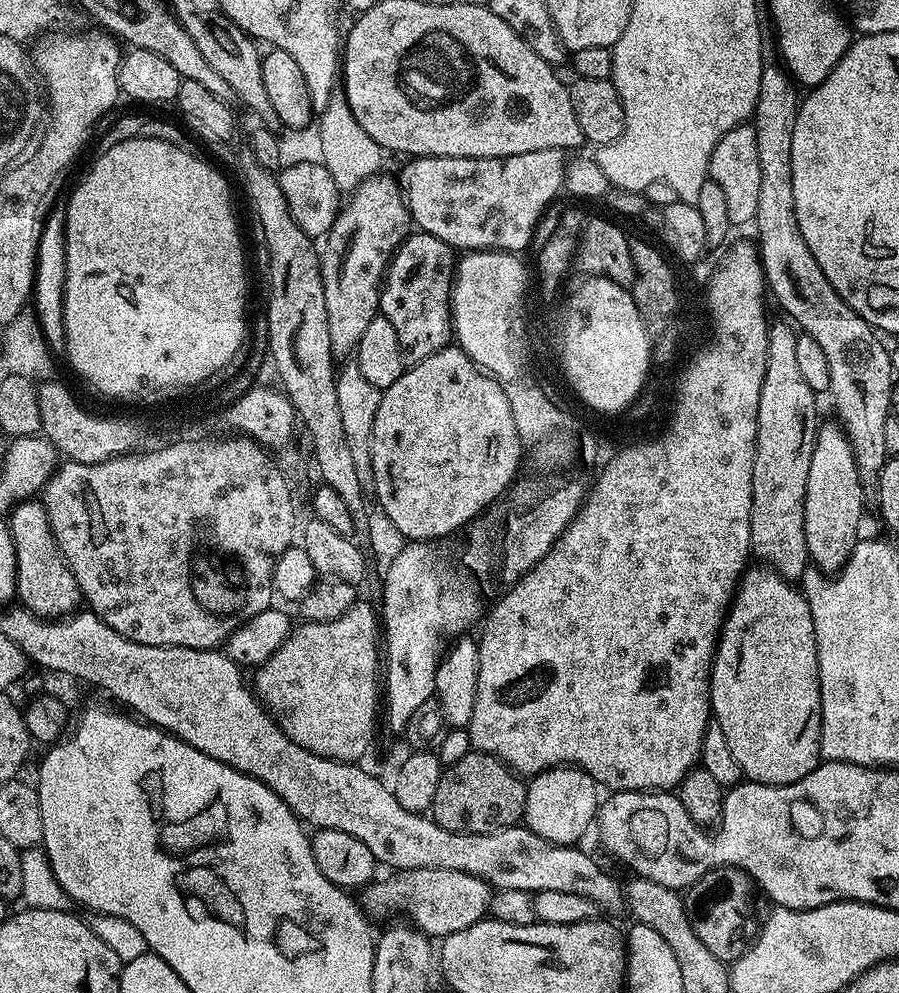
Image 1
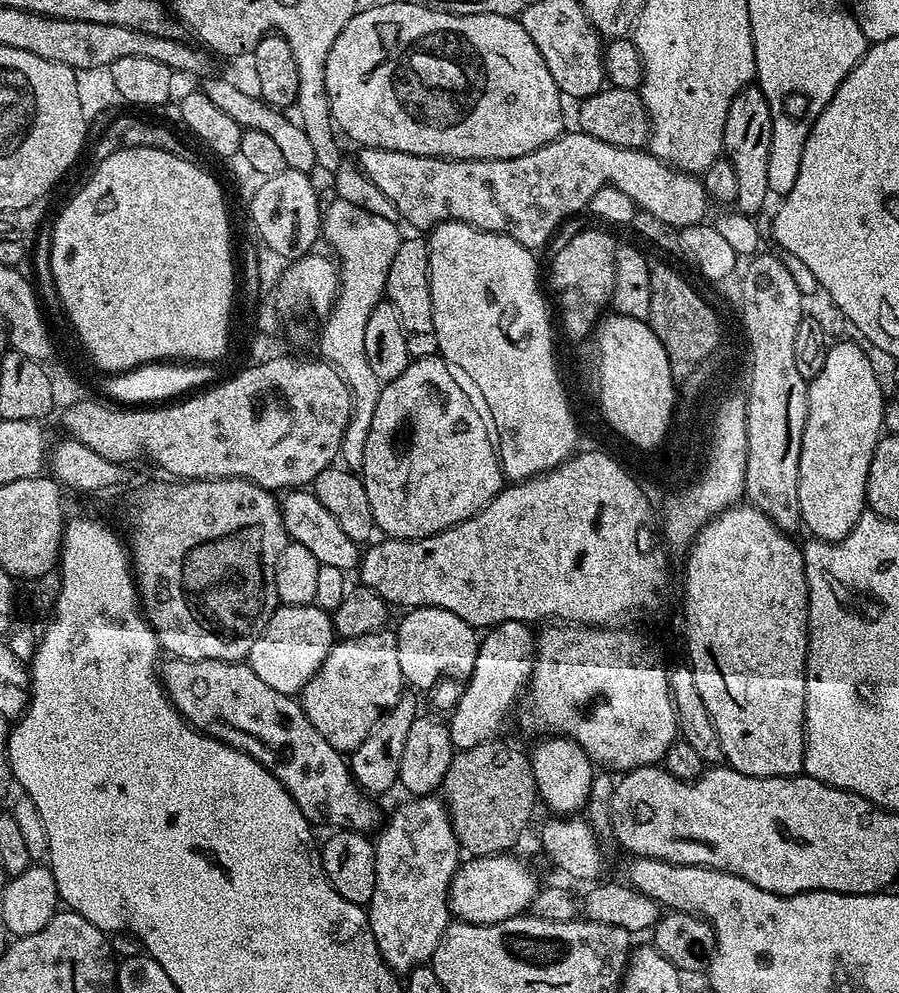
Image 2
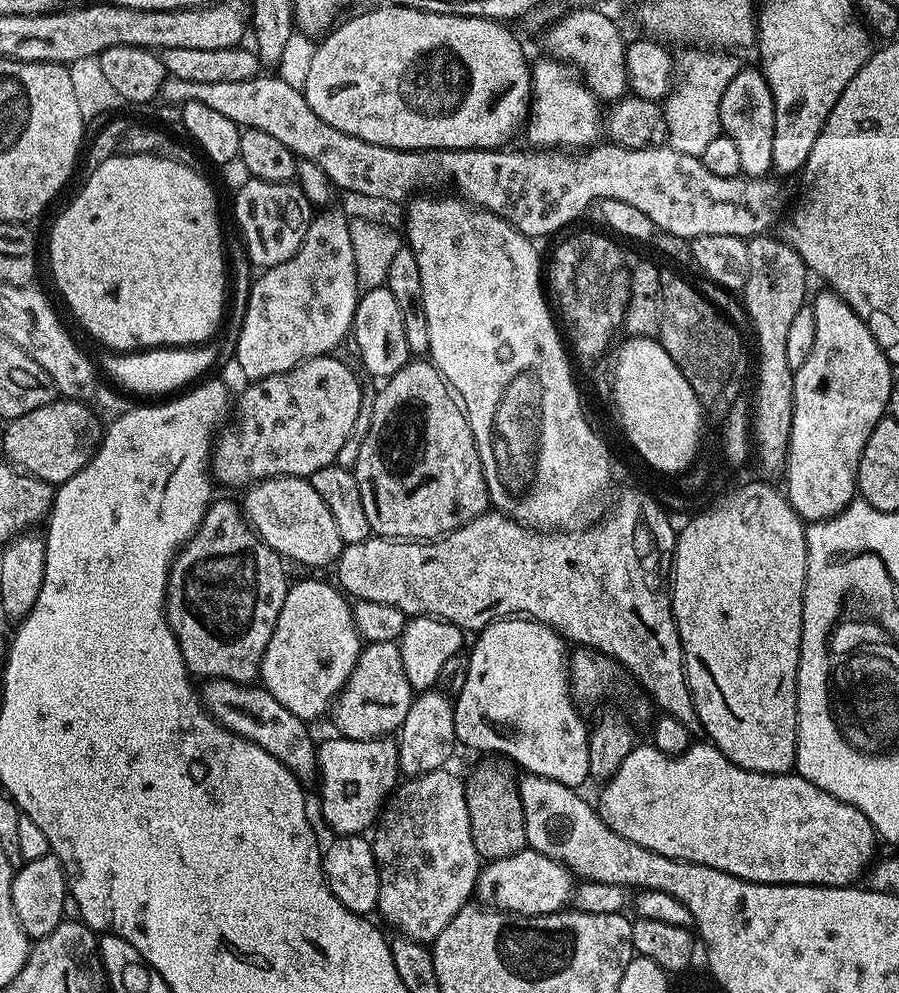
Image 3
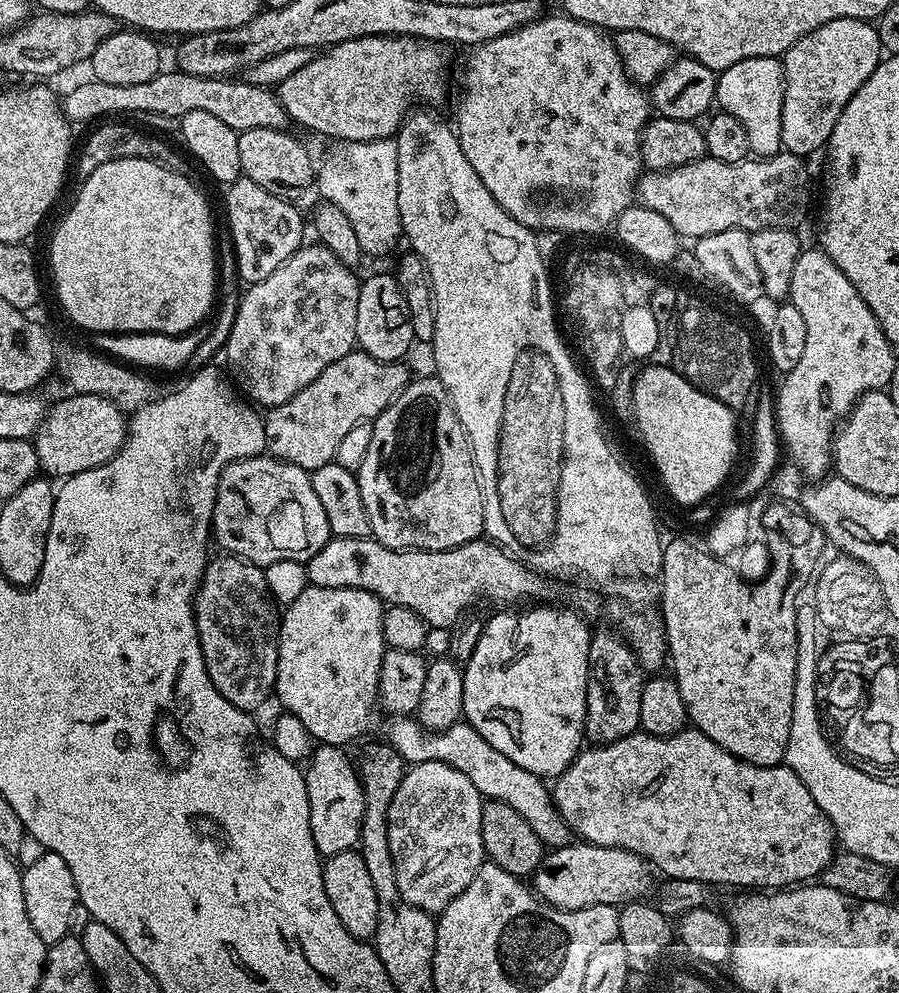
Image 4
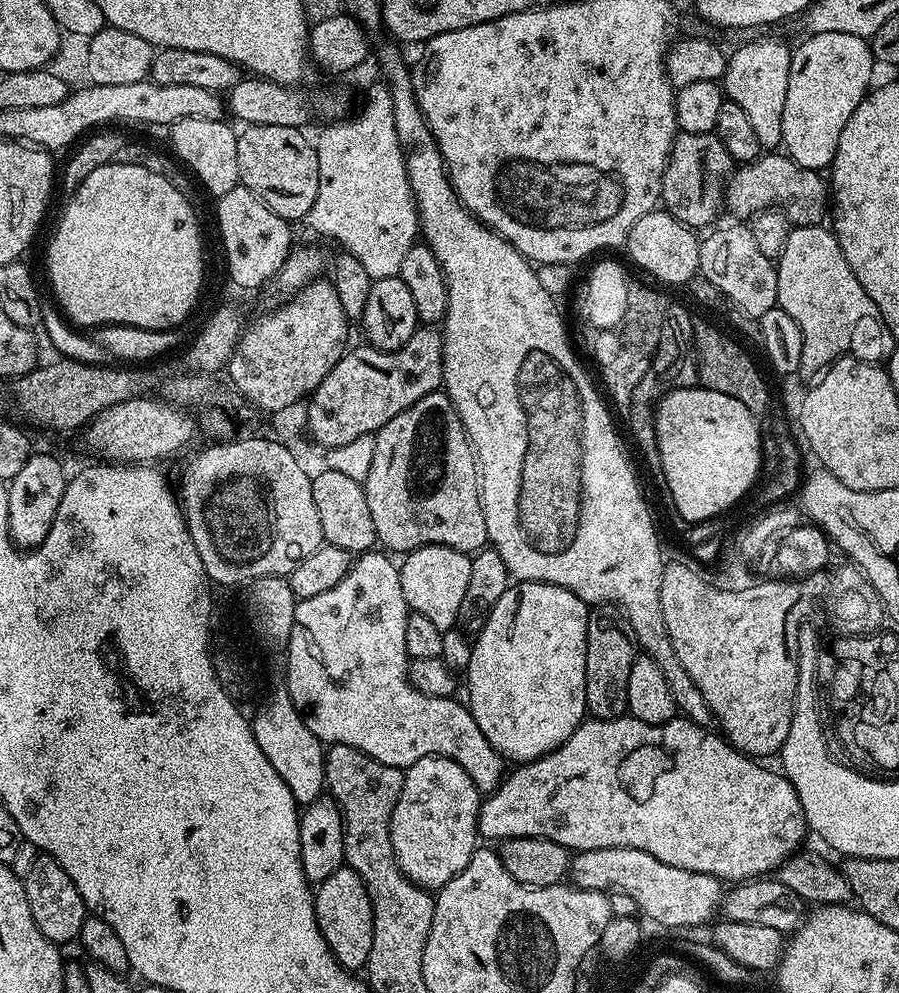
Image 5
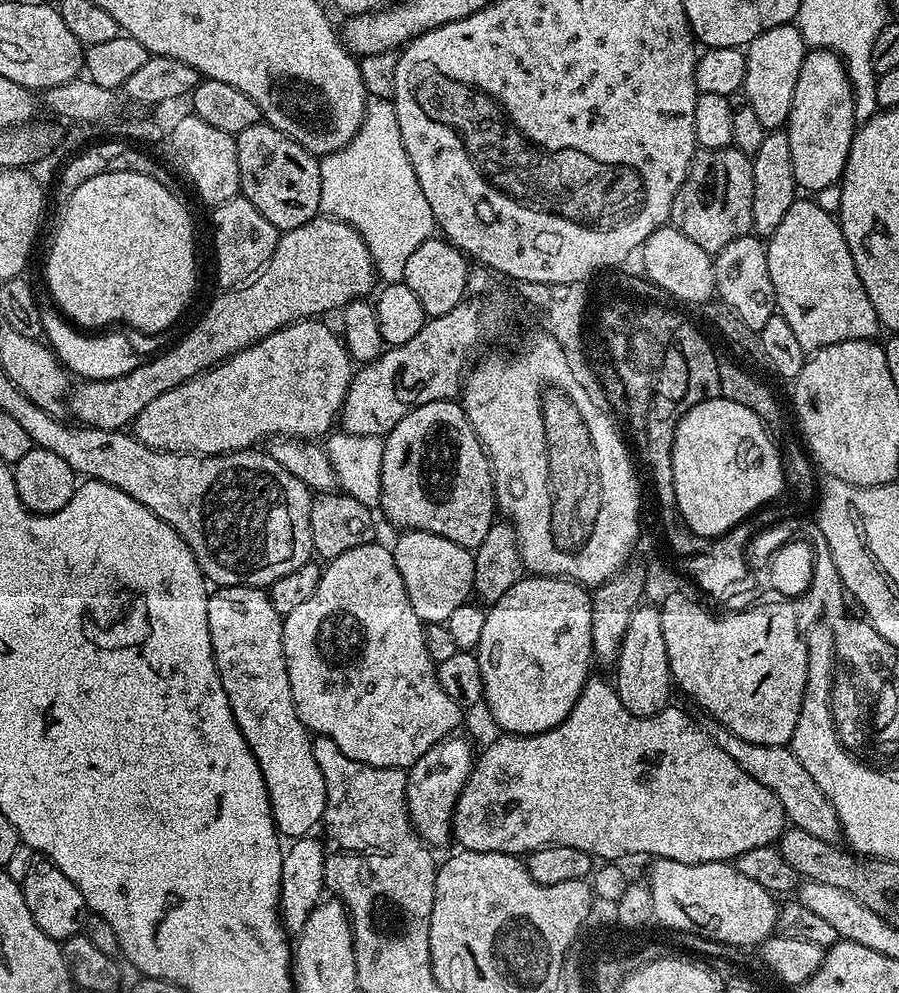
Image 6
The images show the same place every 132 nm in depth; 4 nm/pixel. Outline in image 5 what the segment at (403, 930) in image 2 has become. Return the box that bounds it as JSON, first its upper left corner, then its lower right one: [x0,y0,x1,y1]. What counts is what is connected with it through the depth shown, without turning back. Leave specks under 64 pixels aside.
[390,756,482,890]

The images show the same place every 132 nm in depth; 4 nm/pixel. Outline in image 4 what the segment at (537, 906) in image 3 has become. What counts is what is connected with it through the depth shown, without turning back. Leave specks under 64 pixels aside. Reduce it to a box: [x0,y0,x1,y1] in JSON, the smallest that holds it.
[530,842,654,912]

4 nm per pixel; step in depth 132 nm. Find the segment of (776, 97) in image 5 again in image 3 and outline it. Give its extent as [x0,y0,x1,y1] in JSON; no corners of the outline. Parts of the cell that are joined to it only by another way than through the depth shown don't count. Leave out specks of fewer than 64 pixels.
[720,67,774,178]

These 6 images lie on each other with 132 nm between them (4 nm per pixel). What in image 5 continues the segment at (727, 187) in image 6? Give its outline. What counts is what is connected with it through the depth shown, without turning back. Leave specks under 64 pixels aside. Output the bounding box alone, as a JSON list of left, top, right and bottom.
[660,131,733,230]

